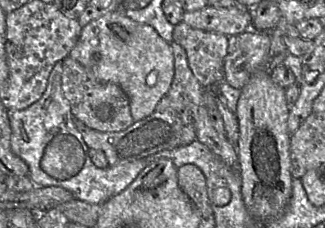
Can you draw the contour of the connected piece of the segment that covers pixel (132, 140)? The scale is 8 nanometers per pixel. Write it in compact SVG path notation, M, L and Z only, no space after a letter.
M167 95L159 101L151 115L134 121L127 129L119 132L101 132L91 129L75 117L74 125L89 148L104 152L108 166L136 161L157 152L178 147L182 130L185 127L178 113L171 106Z

